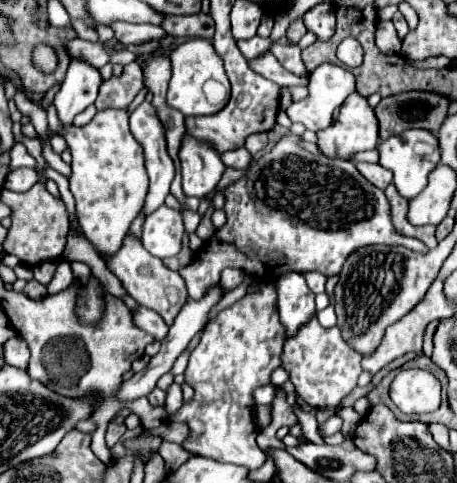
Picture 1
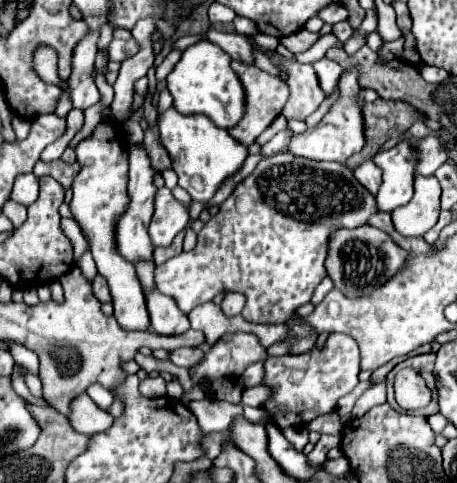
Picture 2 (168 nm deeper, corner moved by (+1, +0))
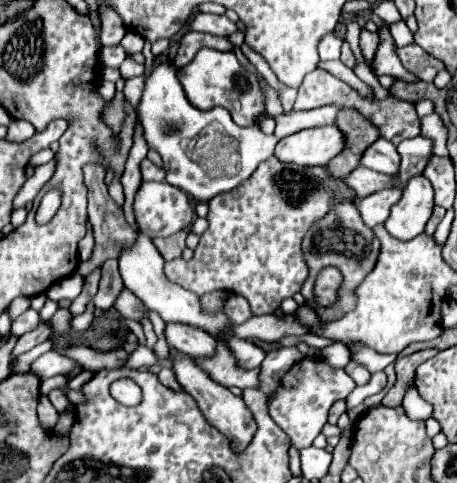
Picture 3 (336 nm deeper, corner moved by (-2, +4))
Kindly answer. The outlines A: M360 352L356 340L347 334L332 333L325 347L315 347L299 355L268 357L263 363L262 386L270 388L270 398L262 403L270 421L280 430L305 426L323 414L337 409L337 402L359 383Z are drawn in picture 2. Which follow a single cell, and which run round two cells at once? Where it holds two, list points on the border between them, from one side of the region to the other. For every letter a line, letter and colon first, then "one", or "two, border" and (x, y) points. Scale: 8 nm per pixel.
A: one

